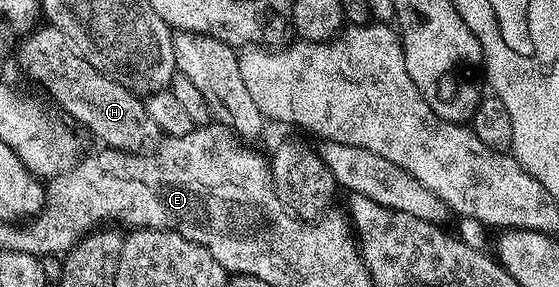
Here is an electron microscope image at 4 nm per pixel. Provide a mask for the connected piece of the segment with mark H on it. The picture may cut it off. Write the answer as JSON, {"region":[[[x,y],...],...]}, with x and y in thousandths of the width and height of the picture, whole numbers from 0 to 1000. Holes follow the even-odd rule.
{"region":[[[75,84],[34,143],[29,206],[38,237],[68,286],[91,341],[136,422],[150,432],[191,512],[222,530],[254,530],[290,474],[286,446],[261,397],[258,348],[200,265],[186,261],[132,160],[104,94]],[[75,91],[75,94],[73,94]]]}

